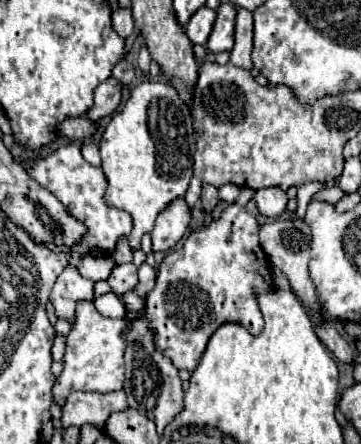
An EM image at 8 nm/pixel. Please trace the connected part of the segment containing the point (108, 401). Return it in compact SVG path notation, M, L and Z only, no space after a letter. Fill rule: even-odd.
M124 390L118 392L74 392L66 400L62 408L62 422L64 428L68 426L96 426L104 428L106 420L112 412L122 412L128 408L128 400Z

